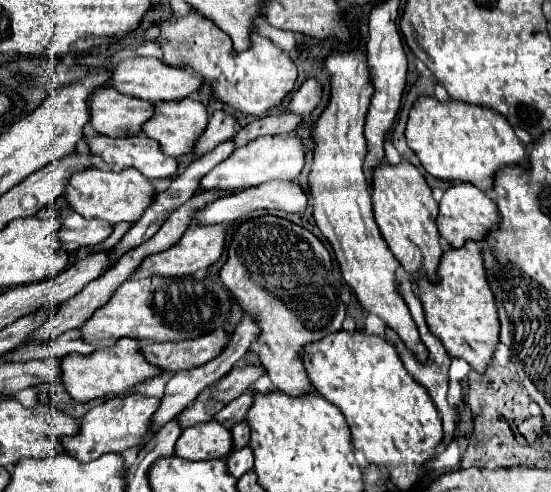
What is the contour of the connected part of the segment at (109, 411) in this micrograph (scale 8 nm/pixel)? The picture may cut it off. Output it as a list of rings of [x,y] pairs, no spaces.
[[[139,393],[105,399],[101,405],[87,411],[87,415],[81,419],[81,427],[77,435],[61,437],[63,451],[81,463],[87,463],[103,453],[121,453],[125,449],[139,447],[147,437],[151,415],[157,411],[157,407],[159,407],[159,399],[143,397]]]

